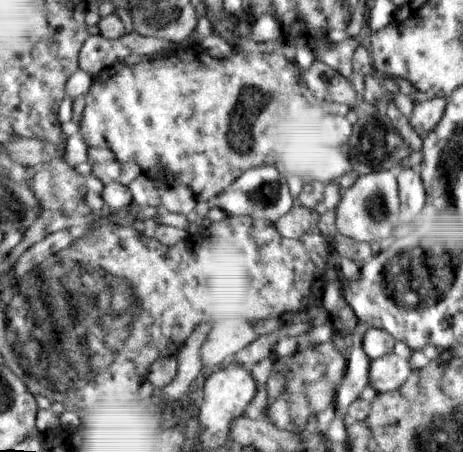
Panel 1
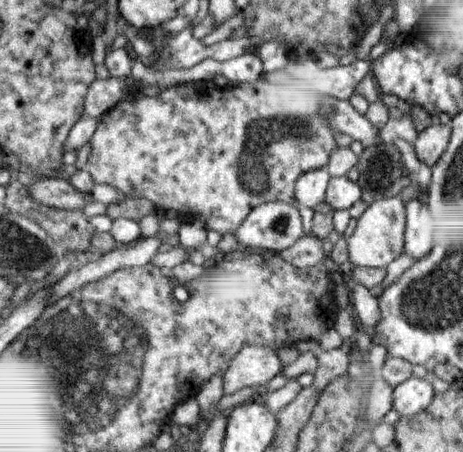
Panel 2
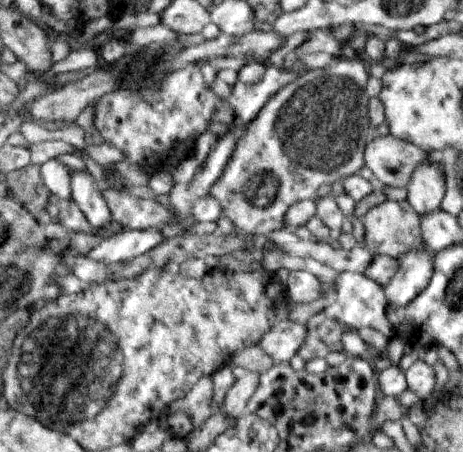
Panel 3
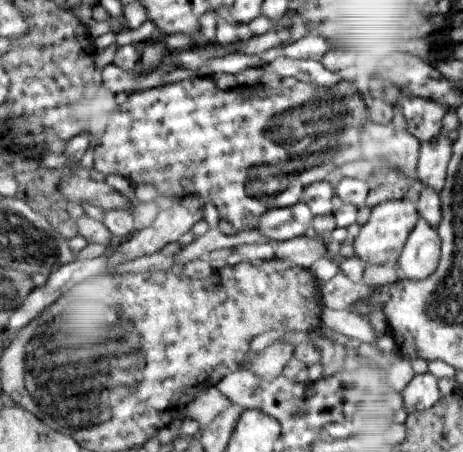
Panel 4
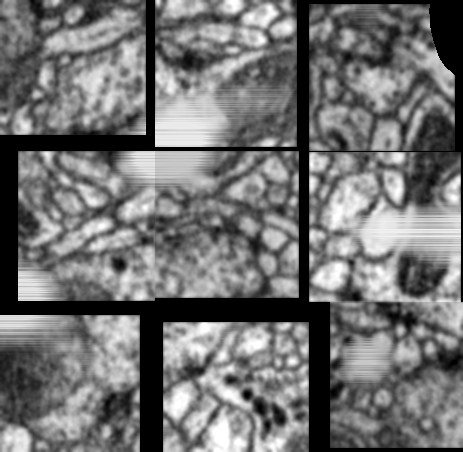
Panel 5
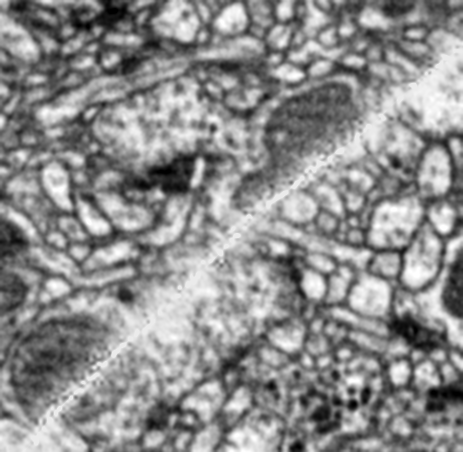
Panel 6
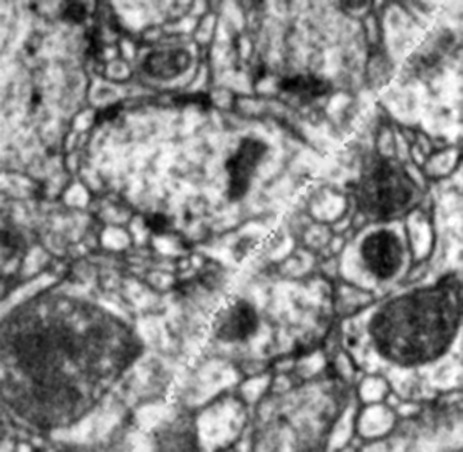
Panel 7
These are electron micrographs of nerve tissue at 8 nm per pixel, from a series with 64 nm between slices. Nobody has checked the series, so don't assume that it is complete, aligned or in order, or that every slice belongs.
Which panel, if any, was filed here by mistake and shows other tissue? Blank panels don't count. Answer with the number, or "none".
none

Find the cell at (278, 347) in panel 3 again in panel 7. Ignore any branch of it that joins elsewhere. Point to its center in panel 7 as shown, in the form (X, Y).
(220, 375)

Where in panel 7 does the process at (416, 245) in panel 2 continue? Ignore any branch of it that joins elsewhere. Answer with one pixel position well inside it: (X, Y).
(418, 222)

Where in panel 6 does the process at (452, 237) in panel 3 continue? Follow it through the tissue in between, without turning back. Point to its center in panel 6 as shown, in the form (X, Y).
(442, 213)

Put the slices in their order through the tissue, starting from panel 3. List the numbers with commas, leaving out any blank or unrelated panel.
3, 6, 5, 4, 2, 1, 7

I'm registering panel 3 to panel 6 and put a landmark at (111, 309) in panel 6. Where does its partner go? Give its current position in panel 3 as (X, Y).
(117, 302)

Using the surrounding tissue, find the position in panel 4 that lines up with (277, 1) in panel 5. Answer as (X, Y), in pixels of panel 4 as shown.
(328, 33)

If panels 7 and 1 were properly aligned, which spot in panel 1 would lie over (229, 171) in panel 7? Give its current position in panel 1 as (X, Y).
(229, 122)

